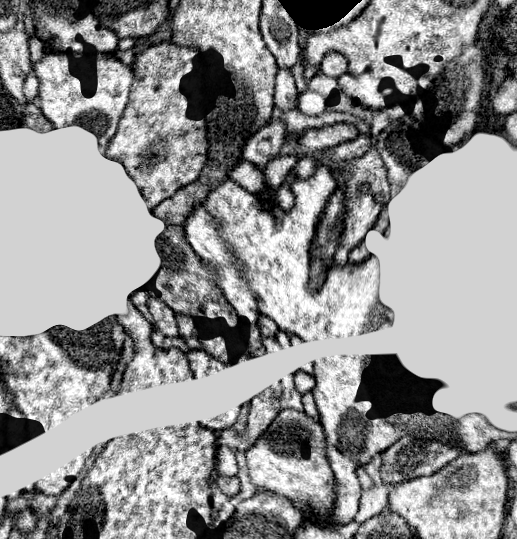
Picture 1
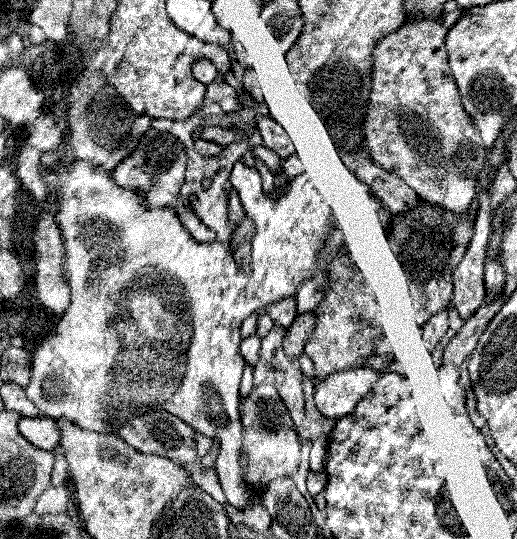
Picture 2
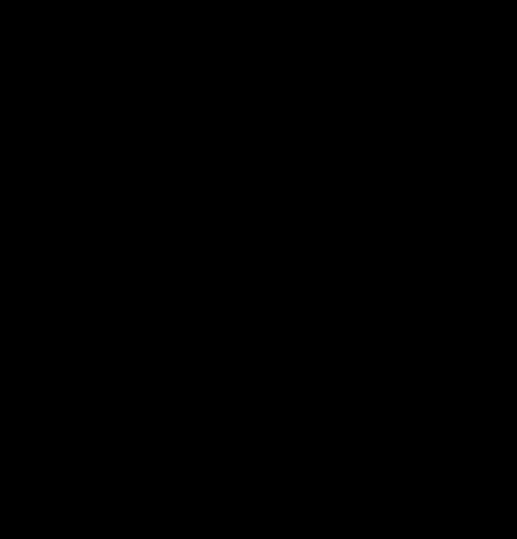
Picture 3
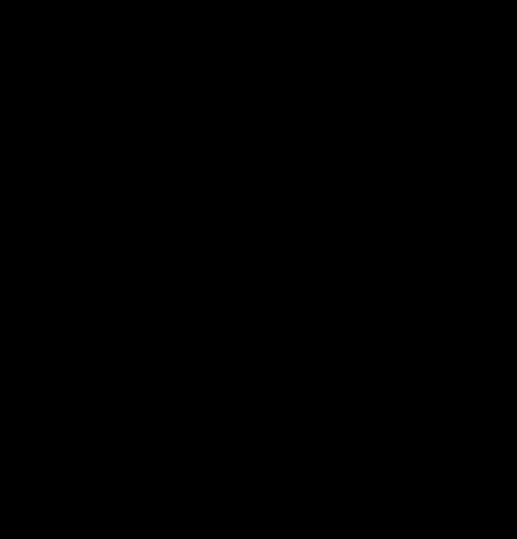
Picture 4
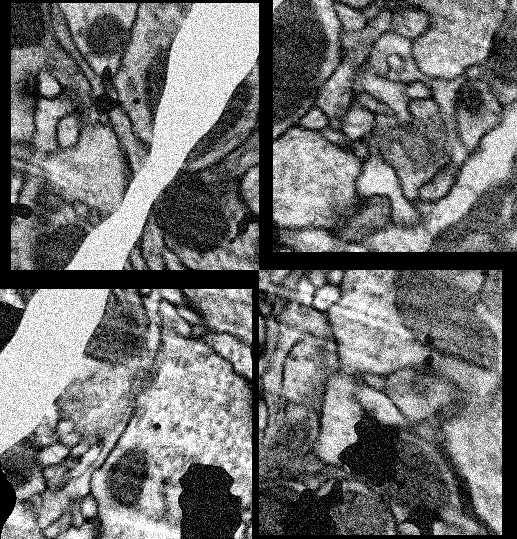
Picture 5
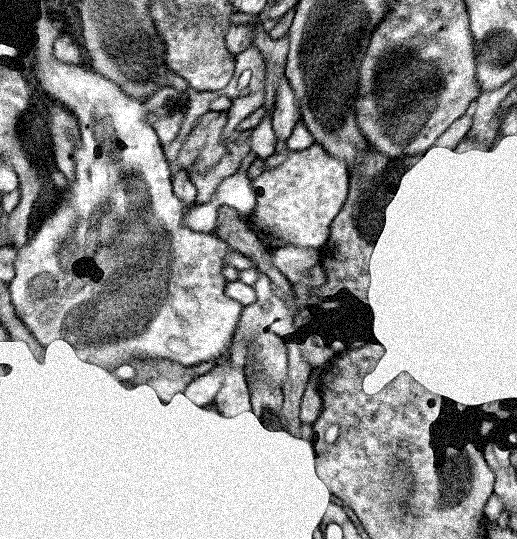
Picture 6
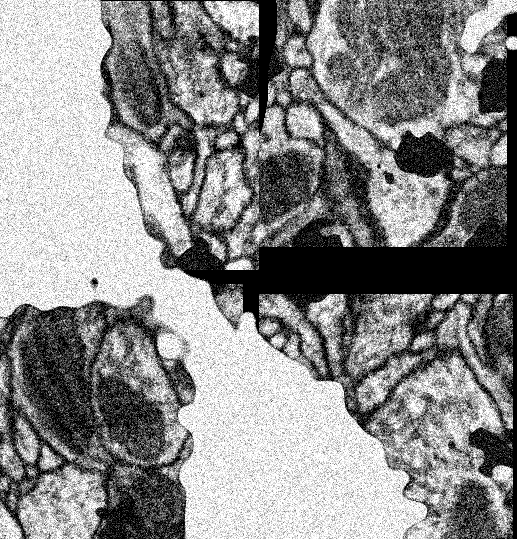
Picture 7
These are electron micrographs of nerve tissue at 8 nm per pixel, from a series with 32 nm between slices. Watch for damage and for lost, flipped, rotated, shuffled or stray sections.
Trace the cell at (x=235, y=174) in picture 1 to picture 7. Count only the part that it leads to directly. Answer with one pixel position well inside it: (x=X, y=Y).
(x=50, y=461)

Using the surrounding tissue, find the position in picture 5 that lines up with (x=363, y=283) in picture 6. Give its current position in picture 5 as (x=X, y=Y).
(x=227, y=306)

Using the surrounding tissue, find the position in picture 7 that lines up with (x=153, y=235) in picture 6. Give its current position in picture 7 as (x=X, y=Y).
(x=435, y=1)

